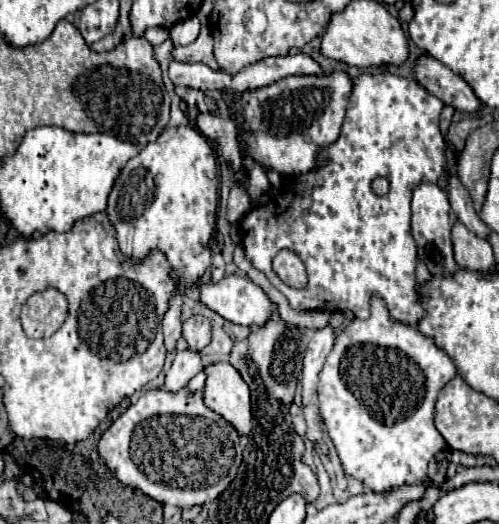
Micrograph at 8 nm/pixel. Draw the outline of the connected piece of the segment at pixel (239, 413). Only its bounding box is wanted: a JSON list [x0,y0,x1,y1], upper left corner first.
[205,361,251,435]

